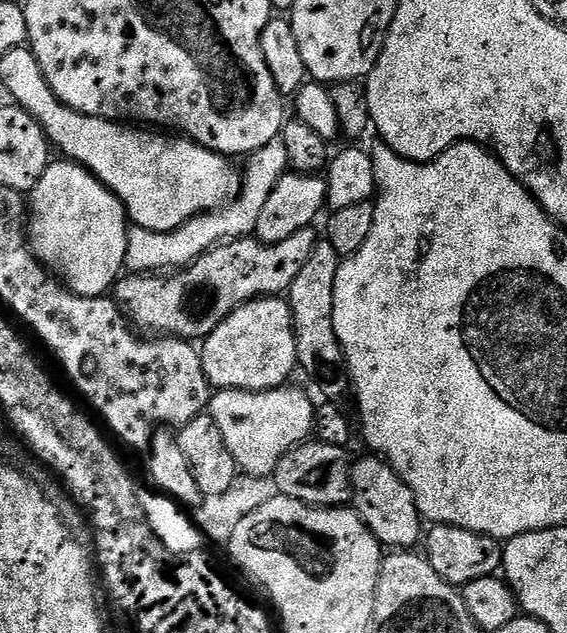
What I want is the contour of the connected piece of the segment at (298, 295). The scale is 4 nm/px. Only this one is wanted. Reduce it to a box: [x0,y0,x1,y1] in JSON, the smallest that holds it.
[285,239,352,399]

